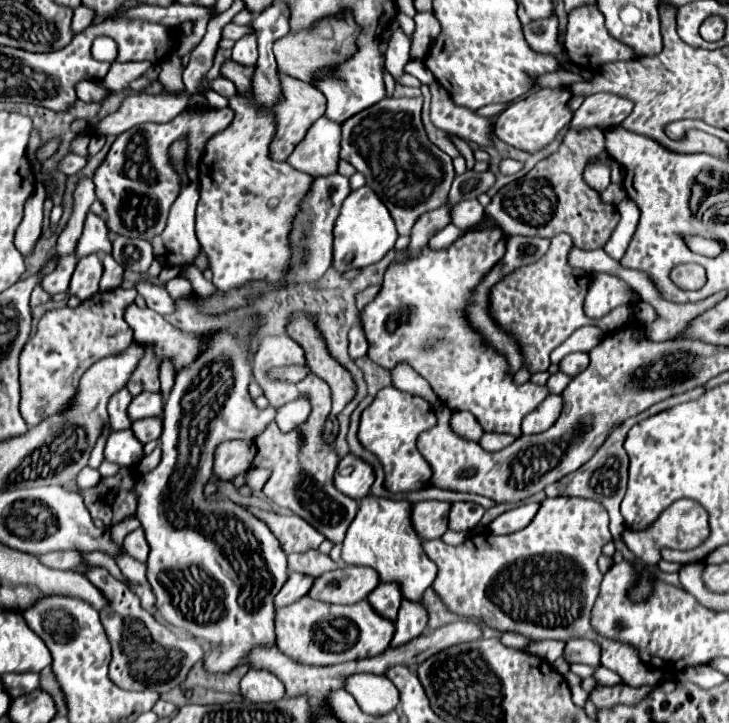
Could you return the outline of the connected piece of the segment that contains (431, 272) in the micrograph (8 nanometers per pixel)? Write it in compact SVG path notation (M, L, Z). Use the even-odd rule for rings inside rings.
M500 228L470 230L450 248L434 252L424 248L422 254L410 258L404 264L388 266L384 274L384 284L376 298L364 306L358 320L368 340L368 358L384 368L394 368L398 362L408 362L416 368L436 390L438 398L444 400L452 410L468 410L476 416L486 432L510 432L520 436L522 418L532 412L546 396L546 386L536 384L514 384L512 376L506 374L506 362L500 354L492 352L479 333L474 331L464 318L464 302L470 298L470 290L480 282L480 278L502 258L506 246L506 236Z

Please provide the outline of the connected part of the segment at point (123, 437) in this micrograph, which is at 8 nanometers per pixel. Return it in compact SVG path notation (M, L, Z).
M120 430L120 432L110 432L106 448L104 448L104 458L108 462L114 462L118 466L136 466L142 460L142 444L136 440L132 430Z

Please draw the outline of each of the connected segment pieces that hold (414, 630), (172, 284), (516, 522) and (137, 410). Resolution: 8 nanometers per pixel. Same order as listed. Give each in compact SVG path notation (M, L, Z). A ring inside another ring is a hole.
M402 602L396 618L396 634L390 646L396 648L420 636L426 628L426 622L428 622L428 614L420 602Z
M182 275L170 280L166 284L166 289L172 298L185 298L193 292L191 282Z
M530 502L530 504L518 506L514 510L508 510L508 512L500 514L496 520L490 522L488 528L490 528L492 534L512 534L516 530L526 528L532 522L536 512L538 512L538 504Z
M142 392L134 396L128 406L128 418L132 422L160 414L162 414L162 394L154 394L154 392Z

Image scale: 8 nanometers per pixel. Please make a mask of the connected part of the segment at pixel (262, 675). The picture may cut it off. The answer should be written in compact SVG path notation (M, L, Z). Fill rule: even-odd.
M250 668L240 682L240 692L252 702L276 702L284 698L284 684L266 670Z

